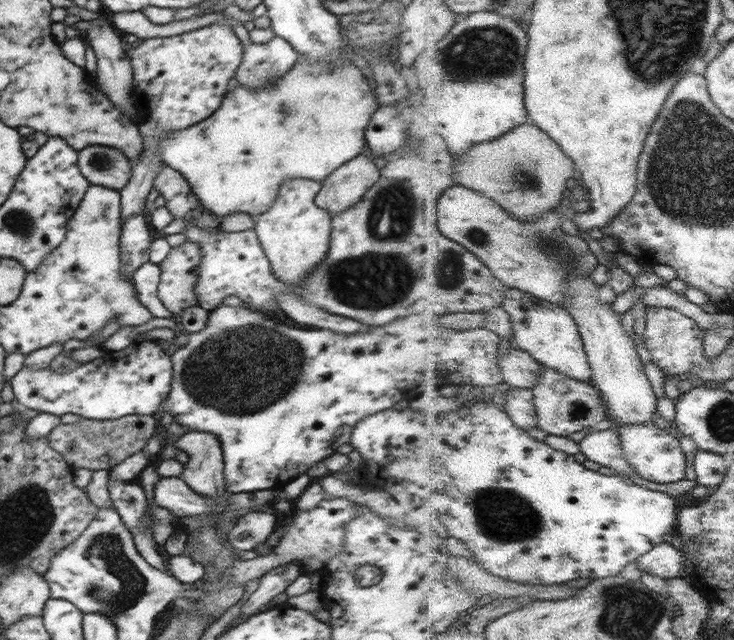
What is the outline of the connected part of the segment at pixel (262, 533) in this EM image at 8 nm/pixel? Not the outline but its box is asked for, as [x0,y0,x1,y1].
[227,509,276,550]

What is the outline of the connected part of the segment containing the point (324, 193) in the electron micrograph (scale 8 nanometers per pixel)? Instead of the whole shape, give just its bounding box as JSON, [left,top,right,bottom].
[315,155,380,216]

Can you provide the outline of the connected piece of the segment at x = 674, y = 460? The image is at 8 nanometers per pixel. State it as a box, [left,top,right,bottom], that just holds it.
[620,423,688,483]

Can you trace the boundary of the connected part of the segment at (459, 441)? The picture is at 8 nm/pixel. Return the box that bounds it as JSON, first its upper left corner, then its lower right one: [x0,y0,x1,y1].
[349,397,681,587]

